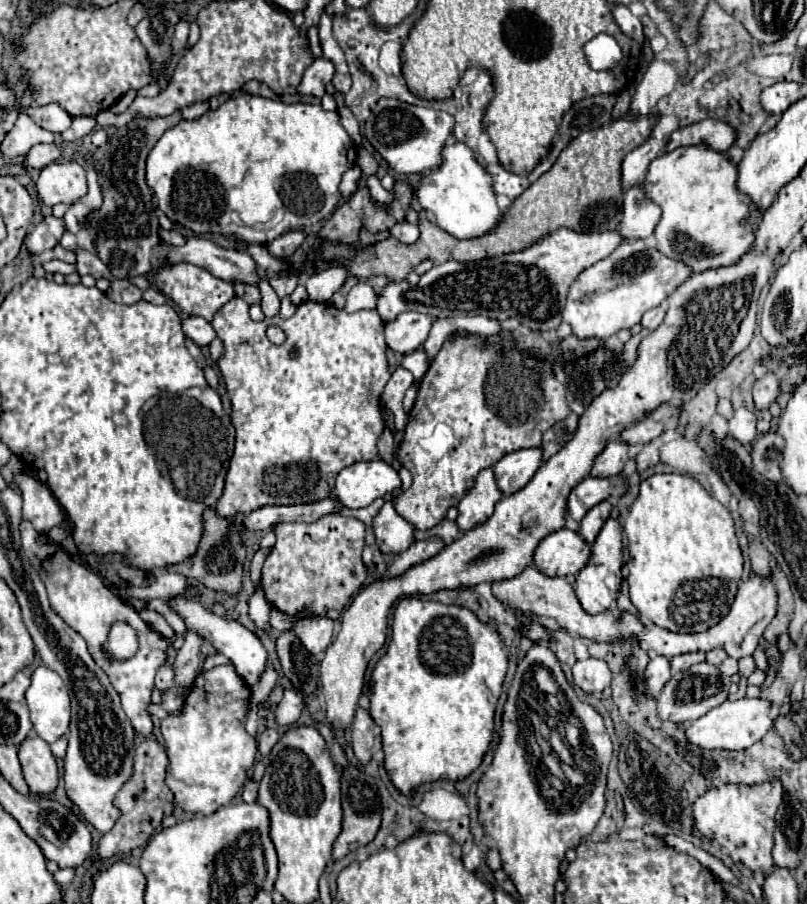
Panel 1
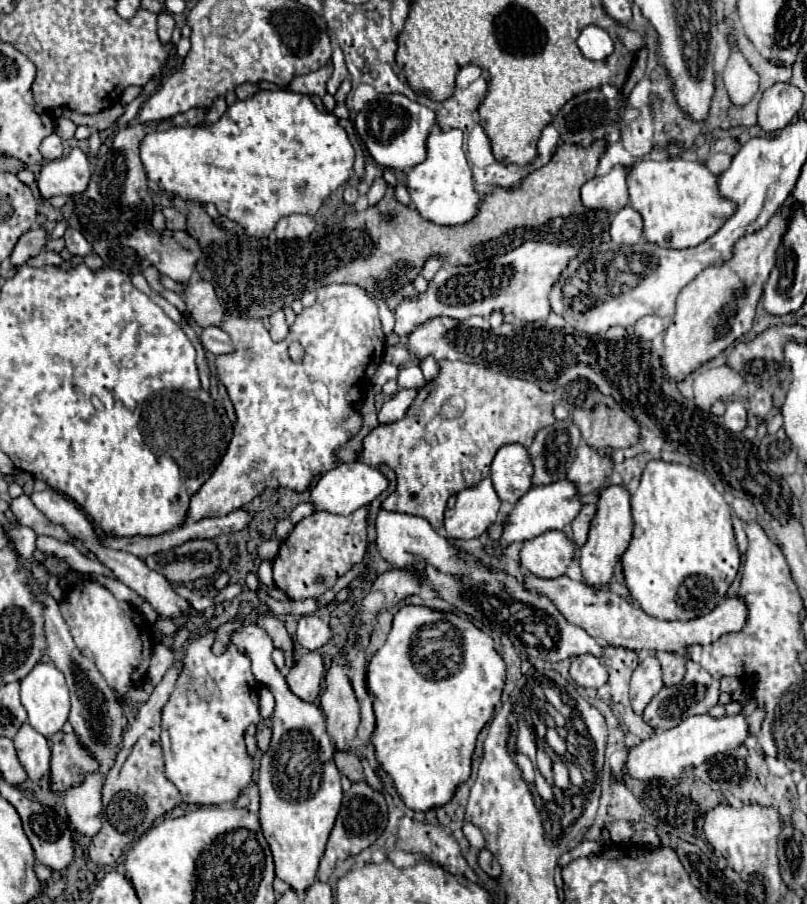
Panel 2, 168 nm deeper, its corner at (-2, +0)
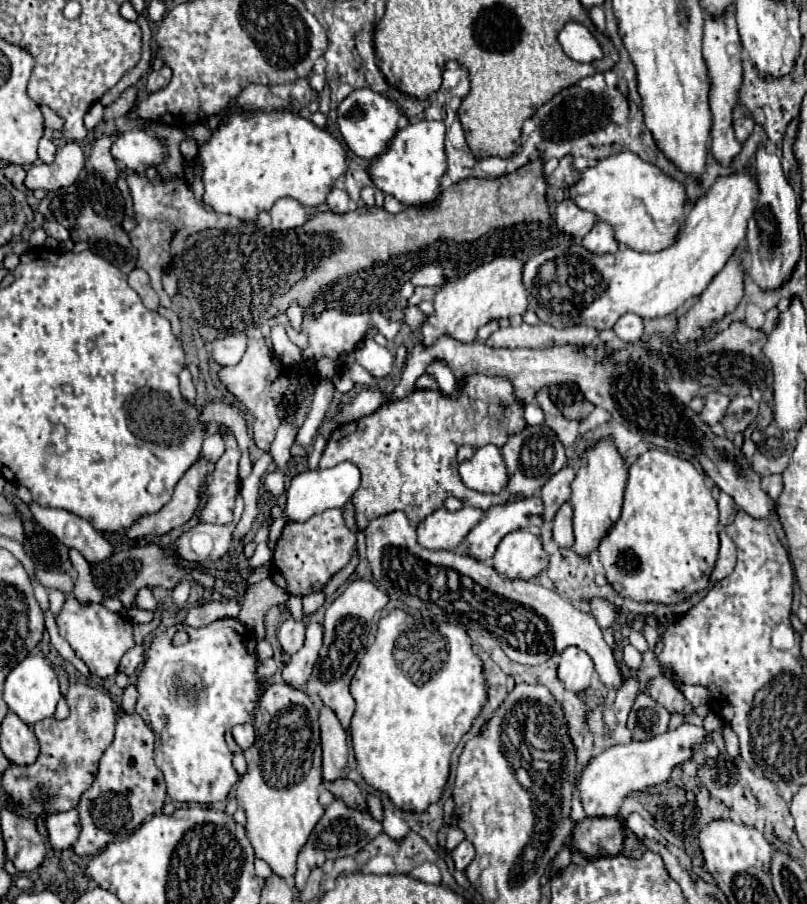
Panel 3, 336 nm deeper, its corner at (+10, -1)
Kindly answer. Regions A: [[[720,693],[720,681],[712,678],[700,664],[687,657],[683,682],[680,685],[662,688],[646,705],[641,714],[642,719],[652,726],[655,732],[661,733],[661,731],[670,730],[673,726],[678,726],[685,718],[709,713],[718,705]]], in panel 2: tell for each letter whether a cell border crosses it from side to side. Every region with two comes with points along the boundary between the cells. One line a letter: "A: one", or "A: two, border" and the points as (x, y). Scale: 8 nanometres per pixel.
A: one

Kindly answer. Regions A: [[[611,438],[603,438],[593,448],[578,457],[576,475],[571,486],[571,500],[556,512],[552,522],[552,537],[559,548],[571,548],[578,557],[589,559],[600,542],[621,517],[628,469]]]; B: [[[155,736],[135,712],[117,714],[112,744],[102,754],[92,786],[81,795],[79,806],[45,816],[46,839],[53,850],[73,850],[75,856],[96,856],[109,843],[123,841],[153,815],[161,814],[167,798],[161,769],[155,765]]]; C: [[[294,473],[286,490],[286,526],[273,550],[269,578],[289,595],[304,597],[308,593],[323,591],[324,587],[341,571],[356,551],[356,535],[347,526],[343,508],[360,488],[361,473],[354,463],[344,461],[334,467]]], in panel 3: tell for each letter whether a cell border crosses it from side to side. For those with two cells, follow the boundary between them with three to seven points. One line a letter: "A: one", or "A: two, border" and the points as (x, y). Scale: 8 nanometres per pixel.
A: two, border (570, 501), (572, 508), (572, 533), (574, 537), (572, 547)
B: two, border (77, 807), (81, 830), (71, 848)
C: two, border (342, 508), (328, 508), (302, 521), (287, 520)

